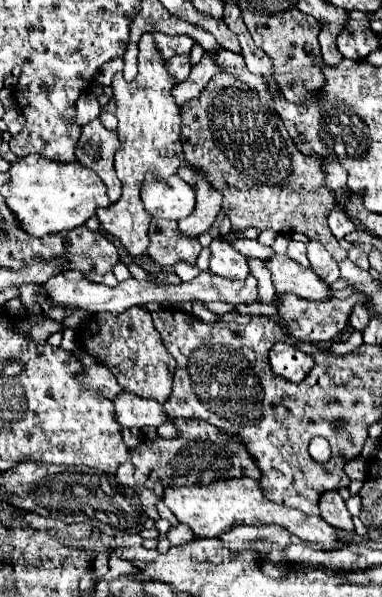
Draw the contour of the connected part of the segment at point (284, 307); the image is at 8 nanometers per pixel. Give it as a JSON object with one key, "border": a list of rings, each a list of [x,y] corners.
{"border":[[[282,295],[280,297],[280,323],[284,329],[298,341],[308,341],[308,343],[330,343],[336,341],[344,329],[348,327],[348,315],[350,309],[360,303],[362,297],[346,297],[346,299],[324,299],[318,303],[310,303],[308,299],[300,299],[294,295]]]}

